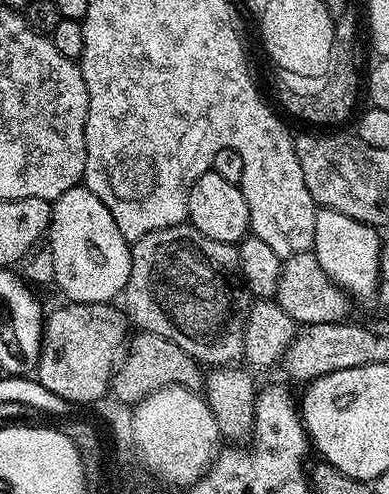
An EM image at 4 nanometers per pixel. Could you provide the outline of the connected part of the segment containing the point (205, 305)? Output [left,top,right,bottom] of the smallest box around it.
[121,221,245,365]

